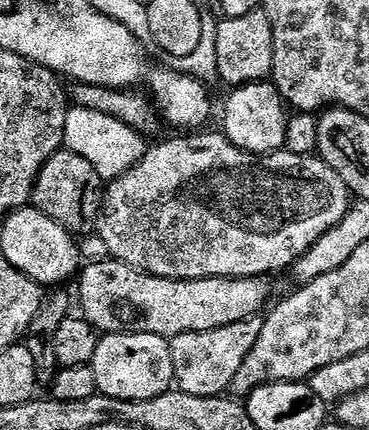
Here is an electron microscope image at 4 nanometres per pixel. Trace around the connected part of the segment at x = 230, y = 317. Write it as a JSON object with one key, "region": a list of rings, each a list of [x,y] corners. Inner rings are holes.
{"region":[[[103,257],[100,263],[86,264],[80,270],[77,307],[83,310],[82,318],[100,333],[140,331],[169,341],[181,333],[201,333],[256,318],[272,302],[271,281],[261,275],[244,279],[162,279]]]}

